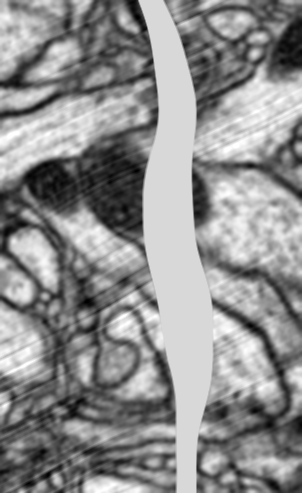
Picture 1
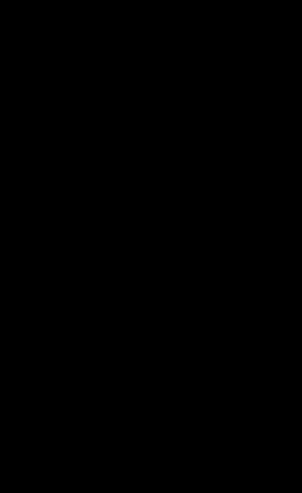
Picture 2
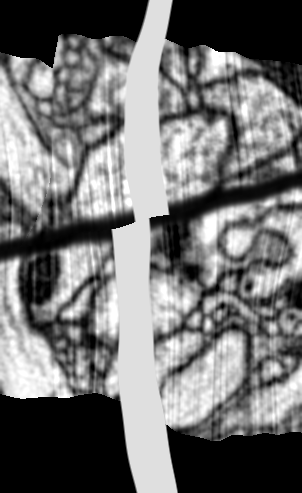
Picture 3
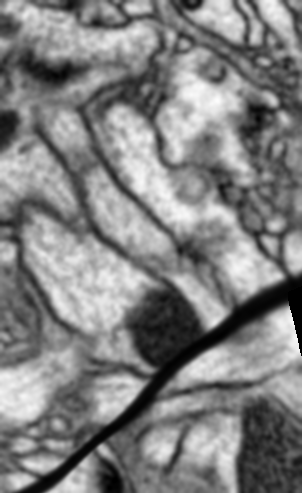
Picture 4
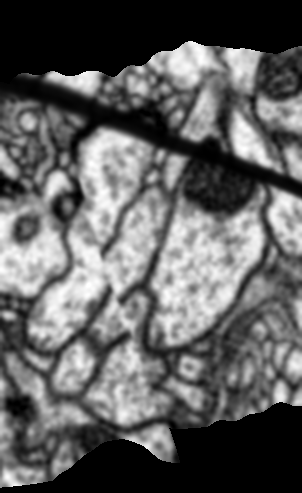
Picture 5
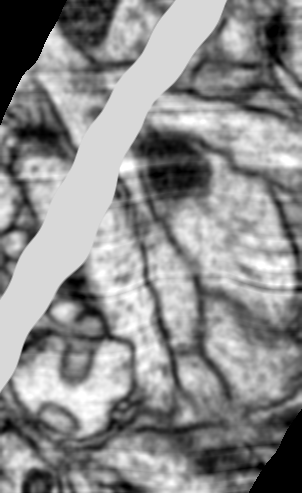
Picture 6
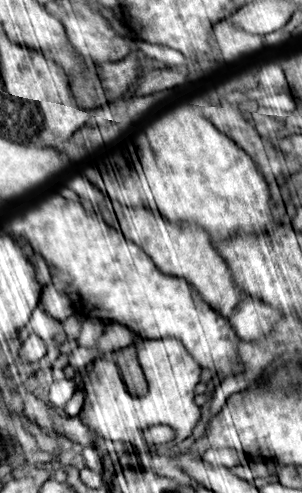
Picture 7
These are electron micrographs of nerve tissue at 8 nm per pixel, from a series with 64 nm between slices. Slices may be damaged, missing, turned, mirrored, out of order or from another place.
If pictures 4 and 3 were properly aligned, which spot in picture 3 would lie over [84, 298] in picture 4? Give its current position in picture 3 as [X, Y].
[111, 184]

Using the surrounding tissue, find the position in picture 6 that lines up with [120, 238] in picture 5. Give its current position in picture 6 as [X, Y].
[157, 293]

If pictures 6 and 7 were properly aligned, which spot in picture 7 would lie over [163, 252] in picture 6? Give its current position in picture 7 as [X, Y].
[169, 239]

